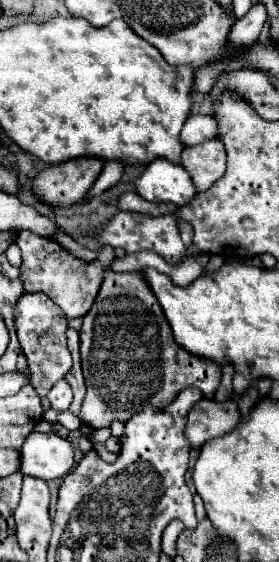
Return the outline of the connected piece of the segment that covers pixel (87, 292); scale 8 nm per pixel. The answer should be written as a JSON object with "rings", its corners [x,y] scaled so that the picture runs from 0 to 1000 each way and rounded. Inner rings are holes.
{"rings":[[[79,409],[65,416],[65,438],[79,445],[72,495],[86,502],[86,516],[165,523],[229,552],[229,559],[244,566],[294,566],[323,552],[323,544],[358,516],[366,484],[373,484],[358,466],[351,463],[301,466],[301,463],[258,456],[251,448],[237,448],[229,441],[215,441],[194,427],[143,423],[115,409]]]}

